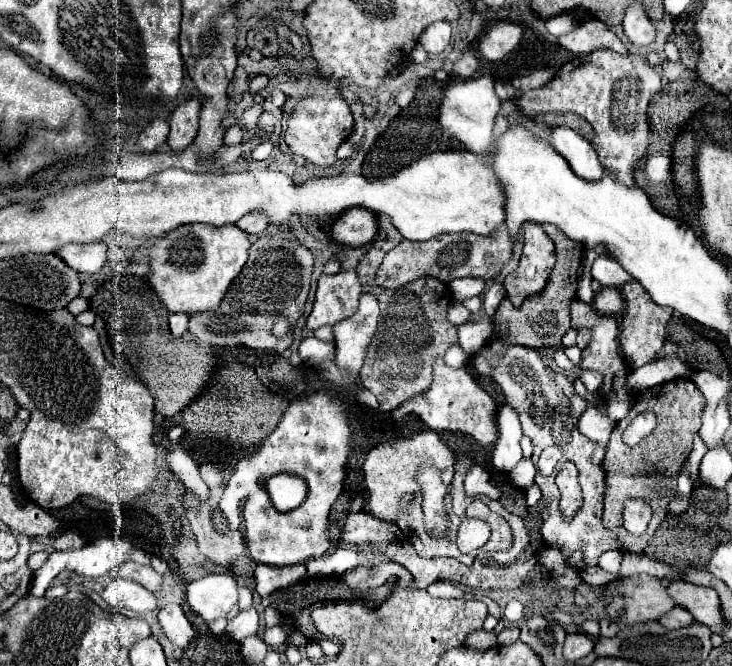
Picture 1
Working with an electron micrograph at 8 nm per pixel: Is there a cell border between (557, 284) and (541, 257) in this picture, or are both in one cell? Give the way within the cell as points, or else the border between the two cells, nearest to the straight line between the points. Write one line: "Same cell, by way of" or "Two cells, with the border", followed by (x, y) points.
Two cells, with the border (522, 303), (525, 301), (525, 298), (539, 293), (545, 287), (550, 273), (556, 264), (554, 242), (549, 238), (548, 234), (545, 234), (542, 225)

